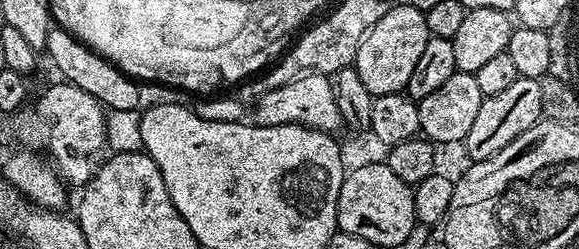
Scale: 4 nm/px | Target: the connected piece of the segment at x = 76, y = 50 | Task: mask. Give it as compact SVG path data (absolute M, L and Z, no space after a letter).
M54 27L49 30L44 52L49 53L54 67L65 76L62 78L68 84L87 91L87 95L94 97L106 110L118 109L119 111L132 113L142 108L140 89L142 86L134 78L122 73L108 57L103 57L90 49L88 45L78 41L73 34L68 33L65 29Z

